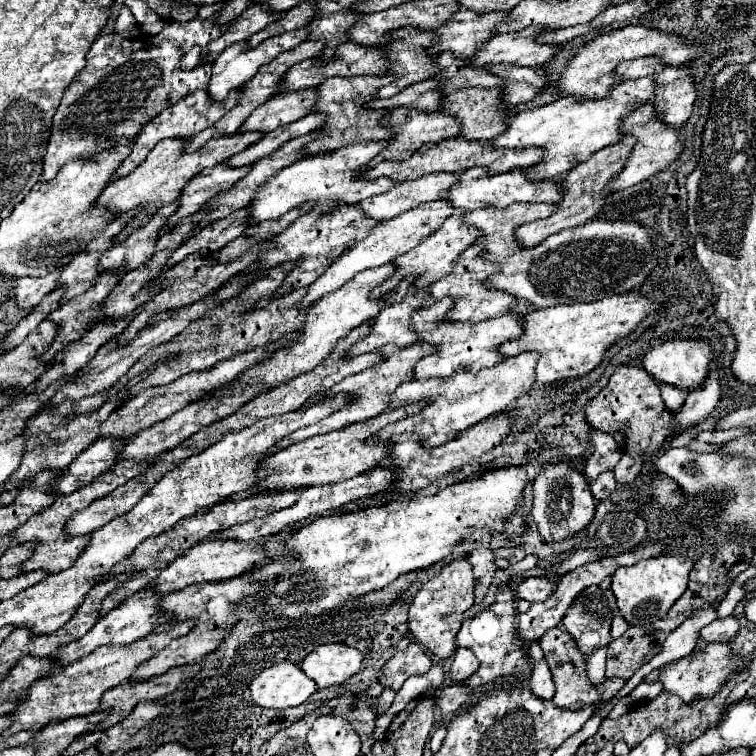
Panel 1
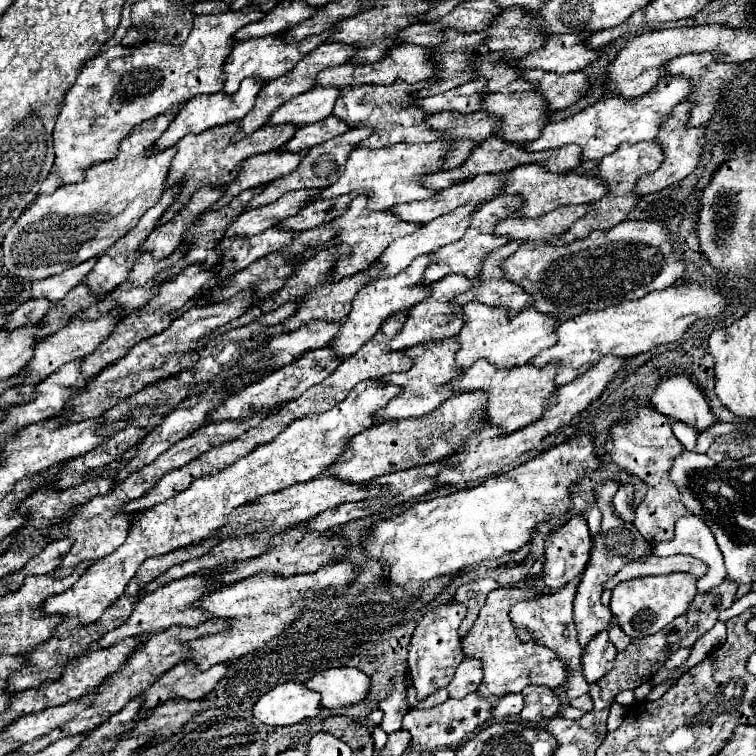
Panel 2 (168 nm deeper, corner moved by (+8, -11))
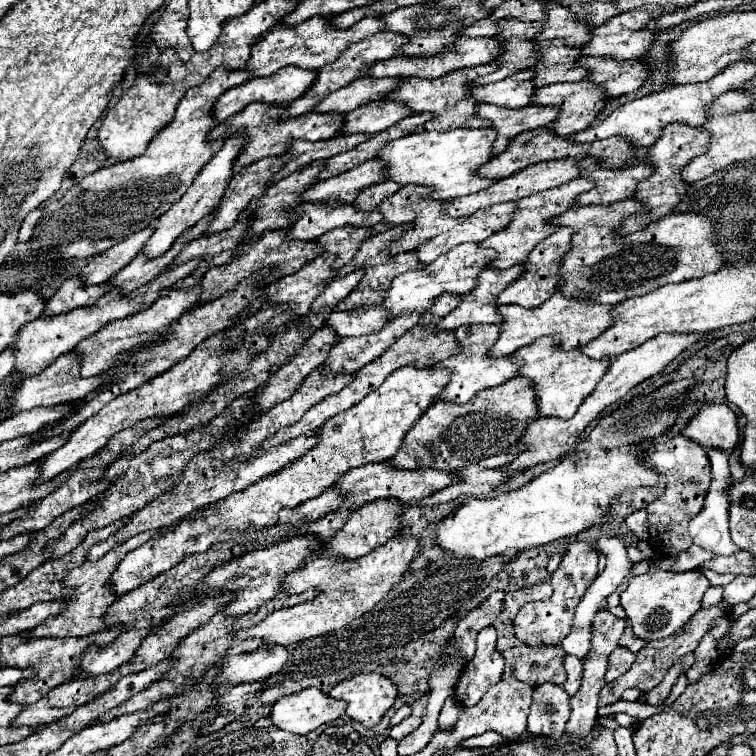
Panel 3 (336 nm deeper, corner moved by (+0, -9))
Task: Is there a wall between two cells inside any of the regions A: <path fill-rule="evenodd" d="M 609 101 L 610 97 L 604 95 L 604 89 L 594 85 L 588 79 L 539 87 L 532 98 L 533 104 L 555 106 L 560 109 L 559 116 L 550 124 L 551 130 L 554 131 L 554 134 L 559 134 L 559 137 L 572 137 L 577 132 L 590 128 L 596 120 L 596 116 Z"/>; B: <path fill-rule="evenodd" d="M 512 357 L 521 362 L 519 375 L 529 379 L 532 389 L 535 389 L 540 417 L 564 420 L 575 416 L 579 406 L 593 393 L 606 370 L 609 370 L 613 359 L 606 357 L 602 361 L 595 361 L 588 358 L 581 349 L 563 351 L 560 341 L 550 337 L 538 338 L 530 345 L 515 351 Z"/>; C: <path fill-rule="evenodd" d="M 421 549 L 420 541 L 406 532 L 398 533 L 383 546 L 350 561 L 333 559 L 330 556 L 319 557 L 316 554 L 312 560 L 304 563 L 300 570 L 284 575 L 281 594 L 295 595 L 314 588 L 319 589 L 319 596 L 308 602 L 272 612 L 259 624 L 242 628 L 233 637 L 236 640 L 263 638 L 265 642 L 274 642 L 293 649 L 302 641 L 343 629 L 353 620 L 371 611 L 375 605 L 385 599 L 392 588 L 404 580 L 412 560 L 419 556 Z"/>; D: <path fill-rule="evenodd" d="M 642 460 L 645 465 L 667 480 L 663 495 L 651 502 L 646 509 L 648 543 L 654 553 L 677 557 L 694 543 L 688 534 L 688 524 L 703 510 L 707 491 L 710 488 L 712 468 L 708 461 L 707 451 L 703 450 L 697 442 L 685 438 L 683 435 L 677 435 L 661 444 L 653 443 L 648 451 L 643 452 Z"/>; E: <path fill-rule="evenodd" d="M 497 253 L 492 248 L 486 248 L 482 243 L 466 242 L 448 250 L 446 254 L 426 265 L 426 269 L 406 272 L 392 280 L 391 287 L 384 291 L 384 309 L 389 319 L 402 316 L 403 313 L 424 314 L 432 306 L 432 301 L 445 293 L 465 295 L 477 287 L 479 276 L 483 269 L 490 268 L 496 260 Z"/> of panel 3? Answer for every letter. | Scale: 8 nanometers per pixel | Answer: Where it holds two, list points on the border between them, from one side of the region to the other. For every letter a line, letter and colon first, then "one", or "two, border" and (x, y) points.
A: one
B: one
C: one
D: one
E: one

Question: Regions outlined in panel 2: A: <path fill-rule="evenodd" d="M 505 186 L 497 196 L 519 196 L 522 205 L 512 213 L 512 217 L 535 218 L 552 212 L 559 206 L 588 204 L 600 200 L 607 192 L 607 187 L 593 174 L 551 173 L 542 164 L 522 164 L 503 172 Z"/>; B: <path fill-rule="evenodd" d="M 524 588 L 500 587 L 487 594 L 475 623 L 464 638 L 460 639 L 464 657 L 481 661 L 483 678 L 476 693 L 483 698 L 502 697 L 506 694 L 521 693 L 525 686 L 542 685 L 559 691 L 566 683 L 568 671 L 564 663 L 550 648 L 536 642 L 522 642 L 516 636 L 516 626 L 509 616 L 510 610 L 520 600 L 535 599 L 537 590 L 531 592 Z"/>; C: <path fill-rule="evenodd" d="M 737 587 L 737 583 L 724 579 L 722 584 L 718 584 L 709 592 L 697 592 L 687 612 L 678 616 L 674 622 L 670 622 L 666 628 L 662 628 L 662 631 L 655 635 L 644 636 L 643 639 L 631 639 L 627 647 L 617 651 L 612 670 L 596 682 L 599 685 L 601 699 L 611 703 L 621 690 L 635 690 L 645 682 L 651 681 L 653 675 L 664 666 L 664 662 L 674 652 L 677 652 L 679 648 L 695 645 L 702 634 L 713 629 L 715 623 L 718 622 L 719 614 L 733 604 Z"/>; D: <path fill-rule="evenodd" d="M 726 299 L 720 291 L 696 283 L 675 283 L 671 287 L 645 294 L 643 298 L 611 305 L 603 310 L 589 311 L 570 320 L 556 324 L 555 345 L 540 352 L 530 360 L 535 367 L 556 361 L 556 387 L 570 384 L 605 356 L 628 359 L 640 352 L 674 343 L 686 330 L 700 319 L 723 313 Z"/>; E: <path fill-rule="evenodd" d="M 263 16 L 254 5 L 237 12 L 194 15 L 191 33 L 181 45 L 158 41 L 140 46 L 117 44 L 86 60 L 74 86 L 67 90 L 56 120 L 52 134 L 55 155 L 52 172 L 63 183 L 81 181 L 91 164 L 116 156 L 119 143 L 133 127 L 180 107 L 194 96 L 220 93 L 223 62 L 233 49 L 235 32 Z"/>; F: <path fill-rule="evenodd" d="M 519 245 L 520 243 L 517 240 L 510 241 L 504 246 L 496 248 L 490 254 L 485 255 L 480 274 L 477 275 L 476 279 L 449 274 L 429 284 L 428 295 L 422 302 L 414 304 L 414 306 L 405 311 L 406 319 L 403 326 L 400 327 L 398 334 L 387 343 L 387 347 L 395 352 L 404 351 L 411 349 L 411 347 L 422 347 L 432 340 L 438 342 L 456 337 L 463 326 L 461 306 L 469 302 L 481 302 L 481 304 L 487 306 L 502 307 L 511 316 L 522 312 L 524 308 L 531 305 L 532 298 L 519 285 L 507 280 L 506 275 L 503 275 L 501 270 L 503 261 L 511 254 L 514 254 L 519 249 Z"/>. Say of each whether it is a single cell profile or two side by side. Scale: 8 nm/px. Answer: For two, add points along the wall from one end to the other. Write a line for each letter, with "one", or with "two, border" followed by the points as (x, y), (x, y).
A: one
B: one
C: one
D: one
E: one
F: two, border (476, 278), (477, 284), (458, 293), (451, 300), (460, 306)

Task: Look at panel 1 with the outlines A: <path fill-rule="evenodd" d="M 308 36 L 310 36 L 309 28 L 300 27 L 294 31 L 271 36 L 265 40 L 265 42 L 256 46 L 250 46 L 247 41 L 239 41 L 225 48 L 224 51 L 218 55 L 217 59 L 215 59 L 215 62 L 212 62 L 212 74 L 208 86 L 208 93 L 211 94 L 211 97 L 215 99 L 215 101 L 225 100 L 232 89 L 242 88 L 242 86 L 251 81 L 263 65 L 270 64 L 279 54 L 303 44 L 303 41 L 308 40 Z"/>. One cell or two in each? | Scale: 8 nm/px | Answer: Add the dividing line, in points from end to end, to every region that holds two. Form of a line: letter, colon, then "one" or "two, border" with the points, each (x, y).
A: one

